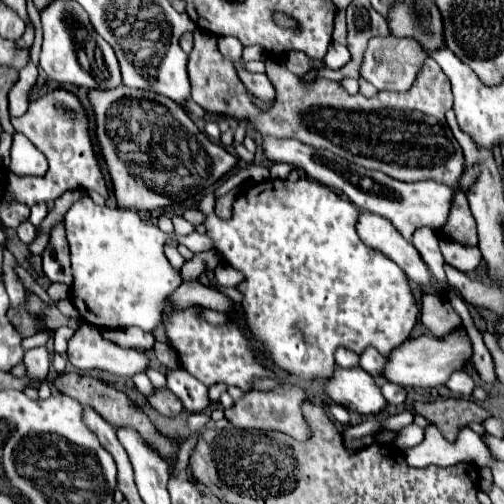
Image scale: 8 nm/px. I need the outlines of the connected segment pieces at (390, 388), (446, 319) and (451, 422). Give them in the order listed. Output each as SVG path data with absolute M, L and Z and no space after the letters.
M383 383L381 385L381 391L383 391L383 397L387 399L389 405L399 405L407 399L407 391L403 387L399 387L397 383Z
M423 293L423 297L421 297L421 321L435 337L447 335L449 331L453 331L461 323L459 315L453 311L447 297L441 293L437 293L437 295Z
M443 399L435 403L415 403L413 413L431 421L448 441L454 441L457 431L465 427L465 423L475 421L481 423L489 417L485 409L481 409L475 401L469 399Z

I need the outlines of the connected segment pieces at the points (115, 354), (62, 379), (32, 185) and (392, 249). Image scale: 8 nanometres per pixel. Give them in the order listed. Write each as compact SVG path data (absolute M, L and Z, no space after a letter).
M79 323L67 355L77 369L103 369L119 377L133 377L149 369L147 353L107 343L99 329L87 327L87 323Z
M63 373L63 375L57 375L57 377L53 379L53 387L55 387L59 393L63 393L63 395L71 395L71 397L77 399L81 405L91 405L107 423L117 425L117 427L127 425L127 427L137 429L137 431L143 435L143 439L145 439L151 447L157 447L157 451L159 451L161 455L171 457L171 455L175 453L175 449L177 449L177 441L175 441L175 439L167 439L167 437L159 435L159 433L155 431L155 427L151 425L149 417L147 417L145 413L135 411L135 409L131 407L131 401L127 399L125 393L121 393L121 391L117 391L117 389L105 385L105 383L99 381L97 377L91 377L91 375L85 375L85 373Z
M63 89L51 91L49 95L31 101L25 115L11 117L11 125L15 127L15 131L23 133L49 161L49 171L43 177L21 179L17 175L9 175L7 185L19 203L25 203L29 207L41 201L51 203L57 197L61 197L65 191L73 191L73 189L97 191L99 195L107 197L109 193L107 183L103 179L103 173L99 169L93 145L91 145L89 119L75 95Z
M365 211L359 215L357 231L359 231L359 237L369 247L391 257L413 283L421 287L431 287L429 267L423 263L413 243L409 243L403 235L399 235L399 231L387 219Z

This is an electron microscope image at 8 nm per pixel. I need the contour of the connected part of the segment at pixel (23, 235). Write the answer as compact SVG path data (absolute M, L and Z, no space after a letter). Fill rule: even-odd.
M23 221L19 227L17 227L17 235L19 235L19 239L23 241L23 243L31 243L33 239L35 239L35 235L37 235L37 227L31 223L31 221Z

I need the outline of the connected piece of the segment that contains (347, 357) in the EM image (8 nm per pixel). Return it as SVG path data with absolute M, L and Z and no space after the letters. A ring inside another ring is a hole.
M337 349L335 353L335 363L343 369L351 369L351 367L357 367L359 365L359 355L355 355L353 351L349 349Z

